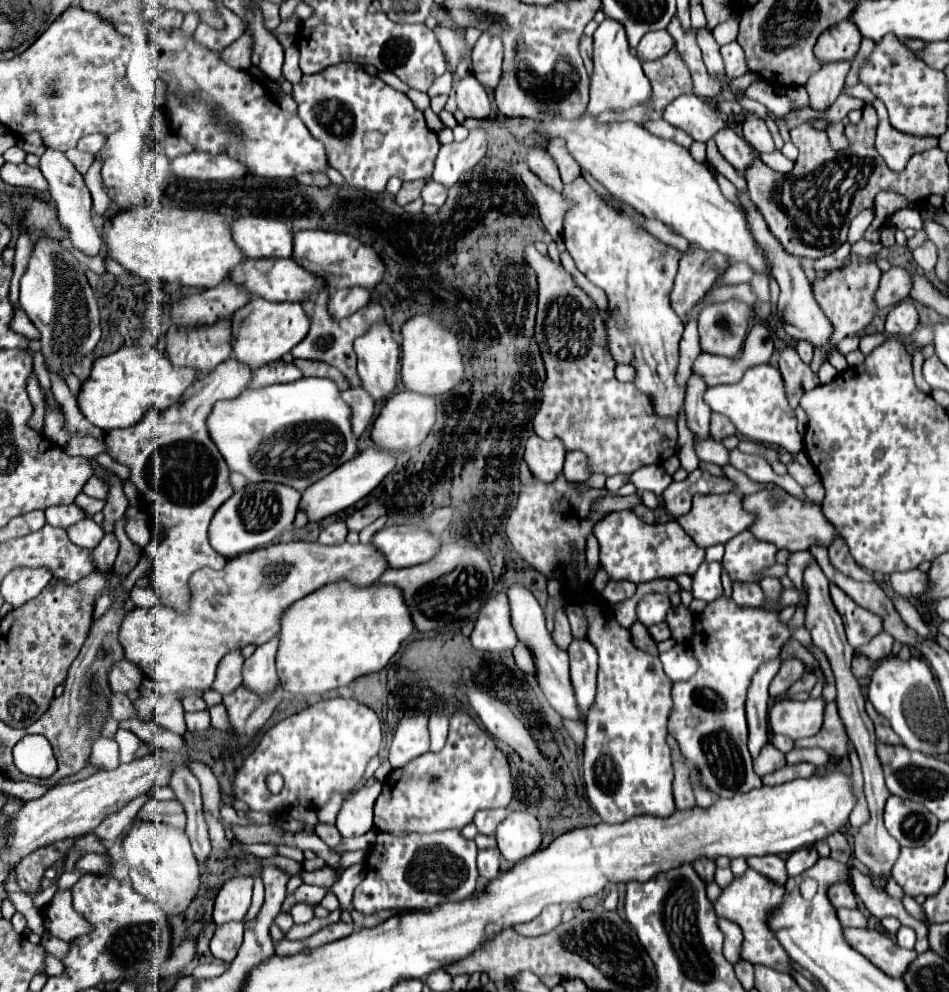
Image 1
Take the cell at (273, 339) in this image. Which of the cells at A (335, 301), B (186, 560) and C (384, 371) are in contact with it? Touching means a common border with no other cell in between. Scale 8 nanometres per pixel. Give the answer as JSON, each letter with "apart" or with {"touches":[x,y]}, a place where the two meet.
{"A":"apart","B":{"touches":[241,363]},"C":"apart"}

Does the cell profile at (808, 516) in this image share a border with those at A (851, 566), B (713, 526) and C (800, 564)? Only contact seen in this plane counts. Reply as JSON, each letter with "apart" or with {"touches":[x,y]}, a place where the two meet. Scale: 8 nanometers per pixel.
{"A":{"touches":[832,539]},"B":{"touches":[747,511]},"C":{"touches":[799,550]}}

